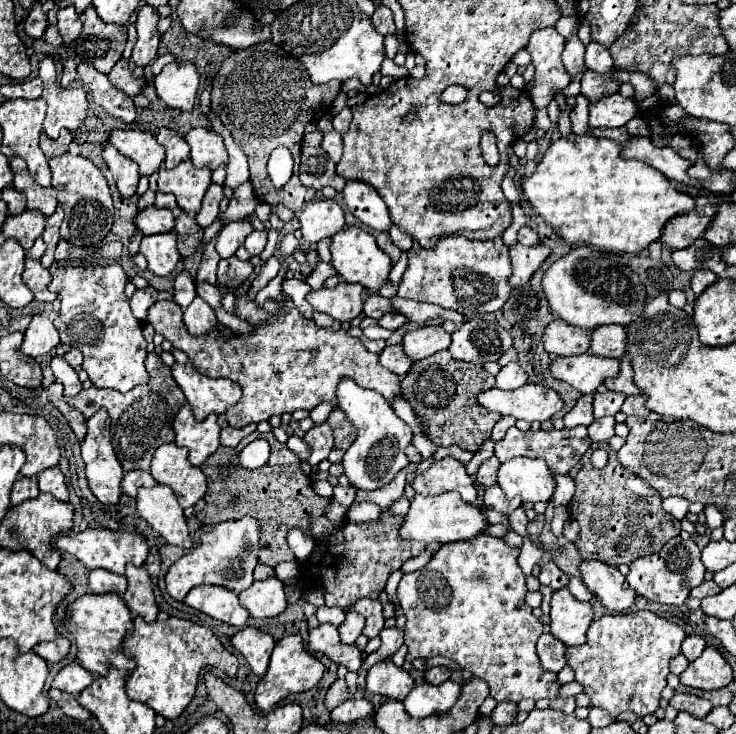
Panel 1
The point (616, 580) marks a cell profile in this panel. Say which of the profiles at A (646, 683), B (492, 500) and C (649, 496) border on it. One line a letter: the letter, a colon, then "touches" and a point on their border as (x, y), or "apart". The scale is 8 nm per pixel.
A: touches (617, 612)
B: apart
C: touches (601, 562)

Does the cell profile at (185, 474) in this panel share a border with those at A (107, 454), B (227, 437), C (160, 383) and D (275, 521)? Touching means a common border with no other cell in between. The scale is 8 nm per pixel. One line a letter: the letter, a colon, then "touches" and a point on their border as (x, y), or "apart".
A: apart
B: apart
C: touches (156, 450)
D: touches (205, 480)

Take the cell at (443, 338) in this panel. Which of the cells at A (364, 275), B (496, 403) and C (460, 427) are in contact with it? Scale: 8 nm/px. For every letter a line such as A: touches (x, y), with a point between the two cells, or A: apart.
A: apart
B: apart
C: touches (431, 355)

